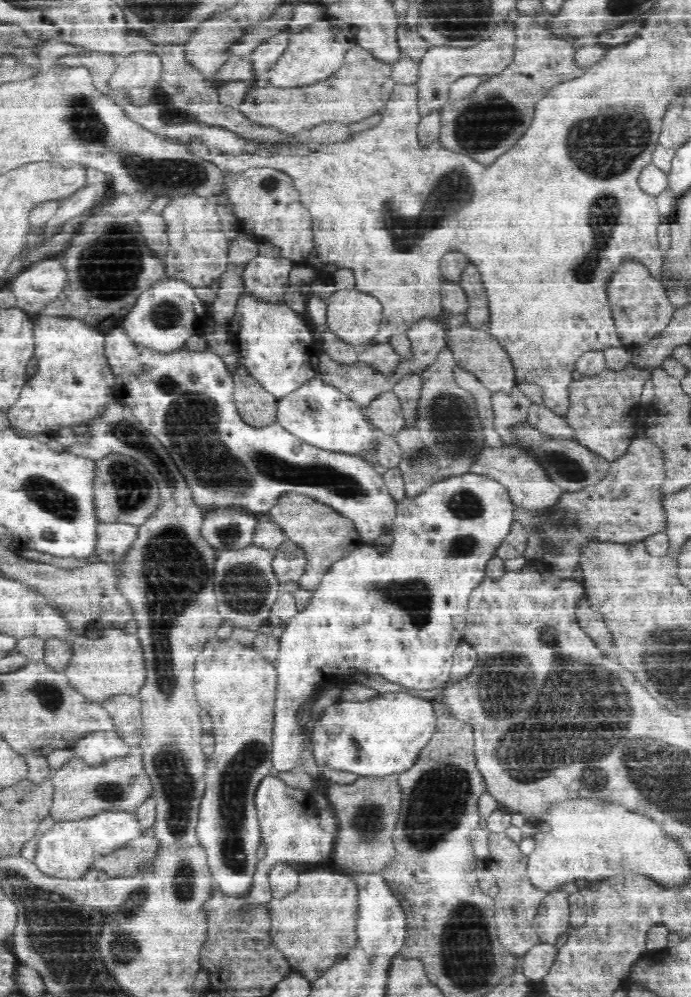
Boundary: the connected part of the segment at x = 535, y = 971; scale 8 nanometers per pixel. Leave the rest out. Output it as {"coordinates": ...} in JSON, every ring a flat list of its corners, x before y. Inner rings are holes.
{"coordinates":[[541,941,520,962,522,971,530,977,530,980,541,981,556,962,559,950,555,944]]}

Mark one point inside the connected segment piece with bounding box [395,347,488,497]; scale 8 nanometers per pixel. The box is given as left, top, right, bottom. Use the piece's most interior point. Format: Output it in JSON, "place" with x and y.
{"place":[446,438]}

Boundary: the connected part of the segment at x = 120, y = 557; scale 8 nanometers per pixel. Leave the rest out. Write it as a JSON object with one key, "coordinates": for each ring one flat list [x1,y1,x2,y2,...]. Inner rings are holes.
{"coordinates":[[118,522,98,524,97,560,122,565,138,538,139,526]]}

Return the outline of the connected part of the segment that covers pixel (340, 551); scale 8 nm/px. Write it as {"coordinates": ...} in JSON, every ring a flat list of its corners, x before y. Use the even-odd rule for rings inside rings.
{"coordinates":[[289,492,281,496,269,512,274,521,284,527,288,538,294,539,298,545,306,549,306,555,308,555,306,572,298,580,300,586,305,589,315,590,337,560,364,544,352,520,338,512,338,509,311,496]]}

